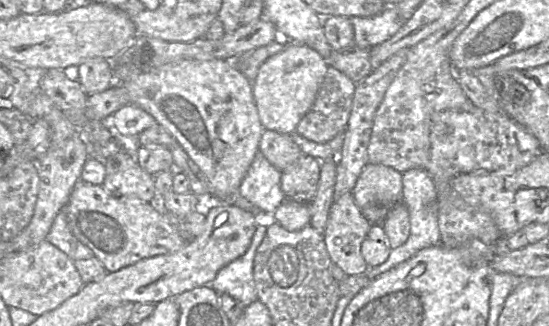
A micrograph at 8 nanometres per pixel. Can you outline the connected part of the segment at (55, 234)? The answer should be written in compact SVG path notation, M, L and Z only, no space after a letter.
M64 208L57 214L46 240L63 251L73 261L89 259L94 256L92 250L71 233Z

